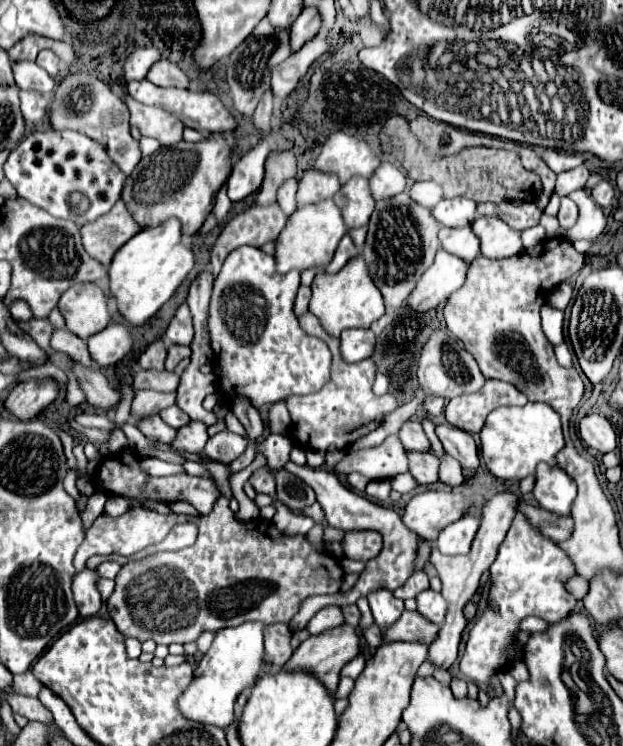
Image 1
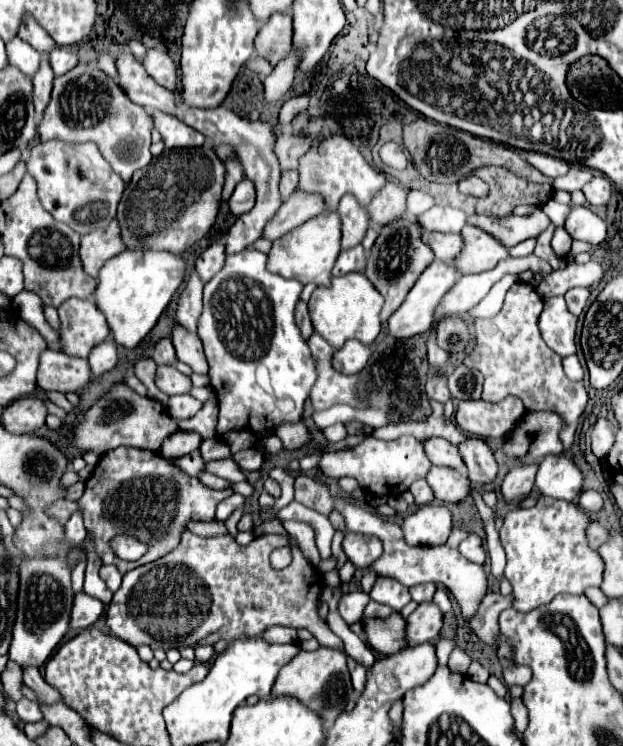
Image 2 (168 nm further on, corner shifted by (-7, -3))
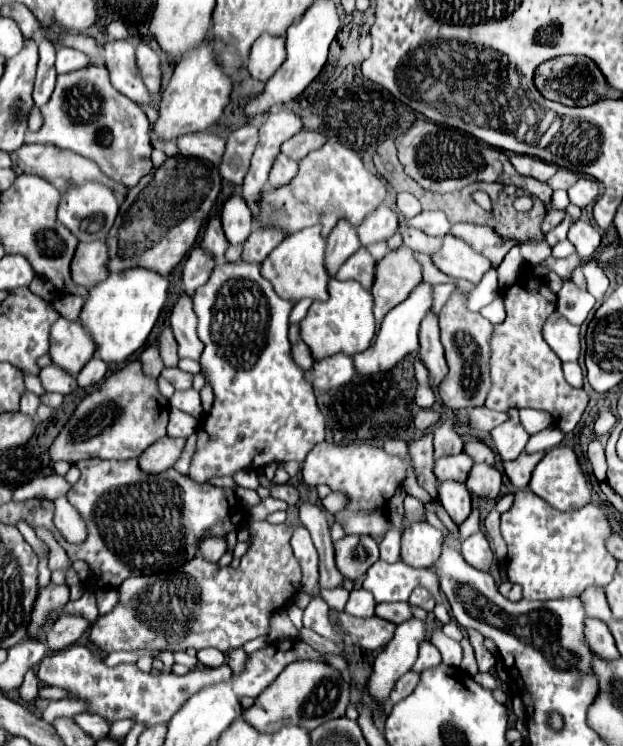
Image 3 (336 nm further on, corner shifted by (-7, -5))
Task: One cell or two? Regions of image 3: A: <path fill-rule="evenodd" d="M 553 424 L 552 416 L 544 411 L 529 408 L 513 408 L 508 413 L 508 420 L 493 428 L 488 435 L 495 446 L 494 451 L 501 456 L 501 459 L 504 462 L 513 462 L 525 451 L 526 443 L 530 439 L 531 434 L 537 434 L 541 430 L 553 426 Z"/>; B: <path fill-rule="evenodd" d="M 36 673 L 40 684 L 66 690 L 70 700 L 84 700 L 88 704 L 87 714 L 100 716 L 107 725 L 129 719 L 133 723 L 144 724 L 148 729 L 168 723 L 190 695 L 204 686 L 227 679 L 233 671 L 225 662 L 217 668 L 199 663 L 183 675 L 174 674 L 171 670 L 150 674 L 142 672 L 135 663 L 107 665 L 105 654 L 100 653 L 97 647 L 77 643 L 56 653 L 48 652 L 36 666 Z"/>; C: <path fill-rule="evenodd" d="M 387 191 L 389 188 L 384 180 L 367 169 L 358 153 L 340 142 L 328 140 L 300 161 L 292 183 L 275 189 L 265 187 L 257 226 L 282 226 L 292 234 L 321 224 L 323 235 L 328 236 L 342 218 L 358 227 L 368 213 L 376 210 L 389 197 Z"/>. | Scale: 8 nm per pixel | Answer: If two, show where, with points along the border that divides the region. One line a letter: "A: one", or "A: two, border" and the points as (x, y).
A: two, border (519, 409), (518, 421), (529, 435)
B: one
C: one

